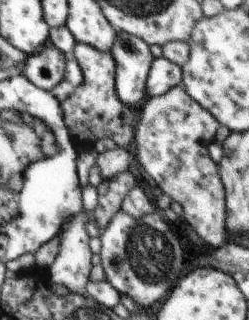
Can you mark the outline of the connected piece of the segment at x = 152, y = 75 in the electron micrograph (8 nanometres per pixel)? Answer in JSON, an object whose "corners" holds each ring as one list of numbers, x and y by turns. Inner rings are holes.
{"corners":[[164,57,154,58,145,85,146,93,150,97,164,95,174,86,182,85,182,78,183,71,177,63]]}

